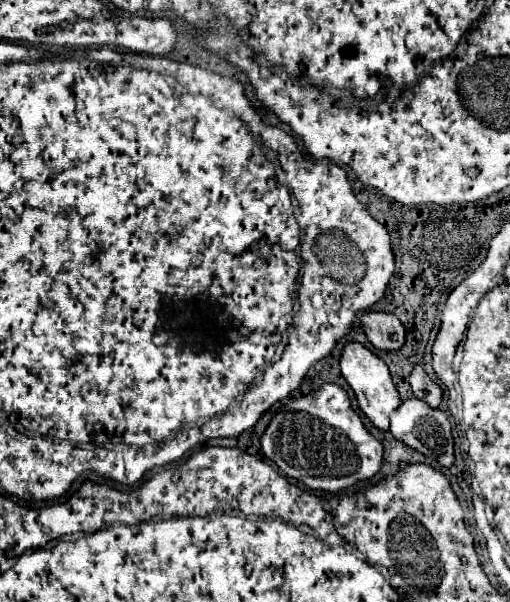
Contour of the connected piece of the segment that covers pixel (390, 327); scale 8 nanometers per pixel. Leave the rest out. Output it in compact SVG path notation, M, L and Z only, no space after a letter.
M366 313L362 317L362 327L368 341L382 351L398 351L404 345L406 329L398 317L390 313Z

